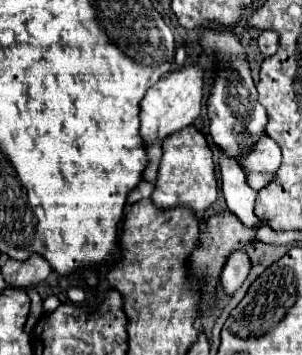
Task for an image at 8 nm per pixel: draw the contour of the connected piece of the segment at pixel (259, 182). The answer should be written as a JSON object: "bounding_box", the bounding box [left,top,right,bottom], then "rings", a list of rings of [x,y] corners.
{"bounding_box":[247,173,275,191],"rings":[[[249,173],[249,175],[247,175],[247,183],[257,191],[257,189],[265,187],[273,177],[275,177],[275,175],[261,175],[261,173],[255,173],[255,175],[253,175],[253,173]]]}

